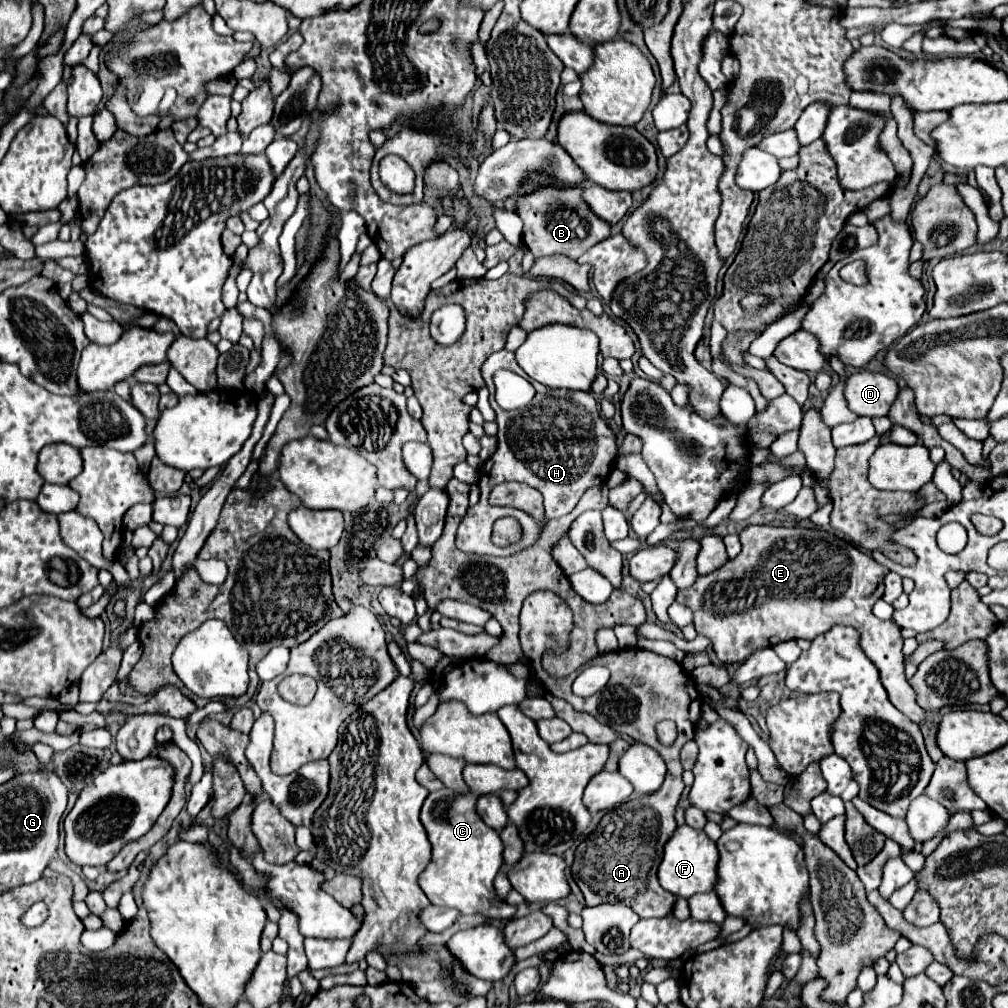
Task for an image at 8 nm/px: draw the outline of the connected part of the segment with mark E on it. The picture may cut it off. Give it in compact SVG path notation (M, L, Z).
M748 525L740 531L742 551L738 557L730 559L722 569L708 575L698 575L698 581L690 589L678 591L676 601L690 607L694 613L694 625L698 635L712 639L716 647L716 657L722 663L740 663L750 657L750 649L758 645L778 645L790 639L808 639L826 633L834 625L852 625L860 633L860 649L878 667L884 689L898 711L902 711L914 723L924 719L924 709L916 705L916 693L908 685L904 675L904 653L902 635L898 625L892 621L876 619L872 605L884 593L886 567L876 563L872 557L848 545L848 541L834 537L822 529L800 529L800 527L770 527L770 525Z

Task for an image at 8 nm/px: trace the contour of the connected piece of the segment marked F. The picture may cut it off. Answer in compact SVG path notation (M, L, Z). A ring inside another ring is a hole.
M680 825L670 841L664 845L664 855L658 865L658 881L662 889L670 891L676 897L690 897L694 893L712 891L716 881L716 863L718 863L718 849L712 839L702 829L692 829L690 825Z

